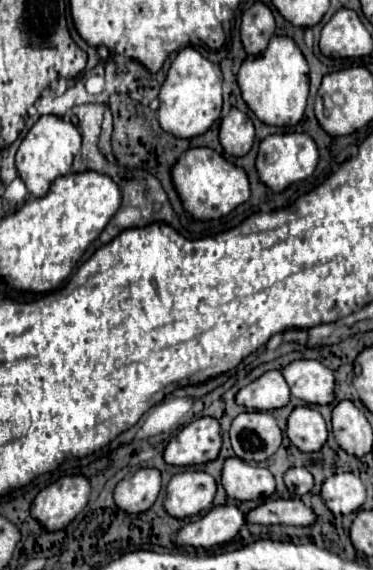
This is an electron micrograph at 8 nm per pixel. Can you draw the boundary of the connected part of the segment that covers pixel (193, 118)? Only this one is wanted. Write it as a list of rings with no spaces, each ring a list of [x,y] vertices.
[[[189,46],[181,48],[175,60],[171,62],[158,98],[157,120],[165,132],[171,132],[177,138],[193,138],[205,134],[211,124],[221,116],[221,72],[197,50]]]

